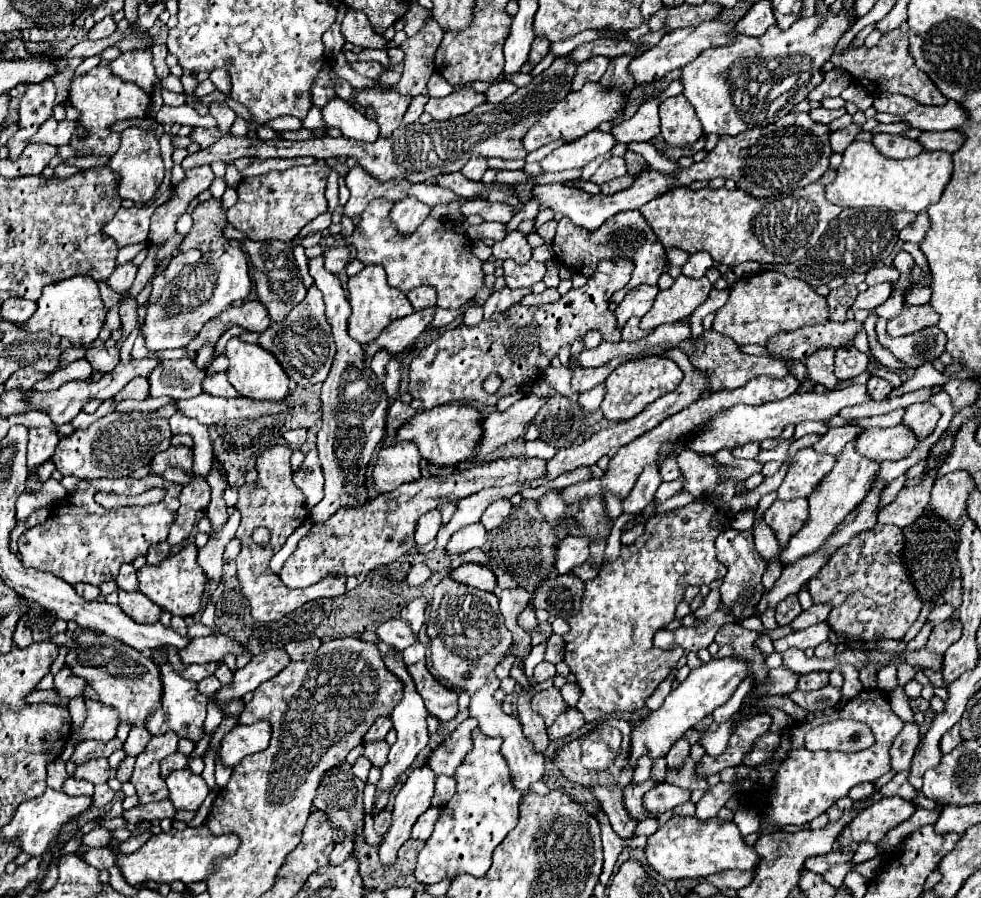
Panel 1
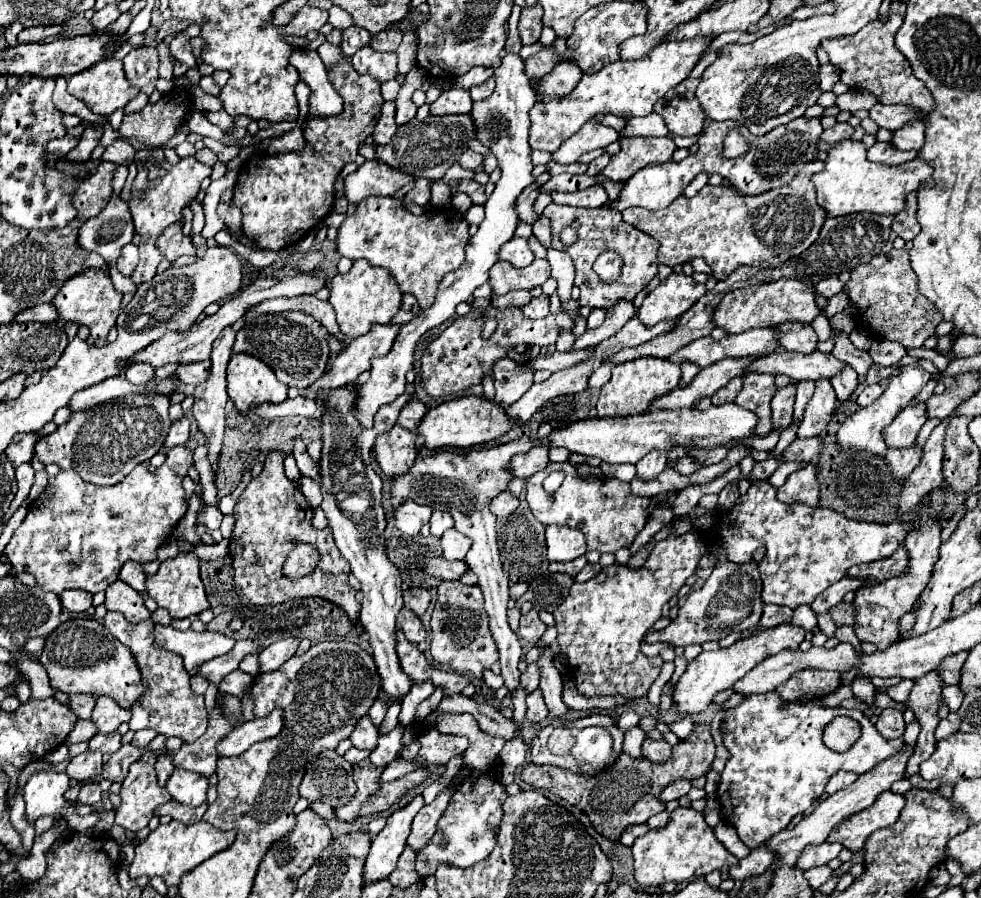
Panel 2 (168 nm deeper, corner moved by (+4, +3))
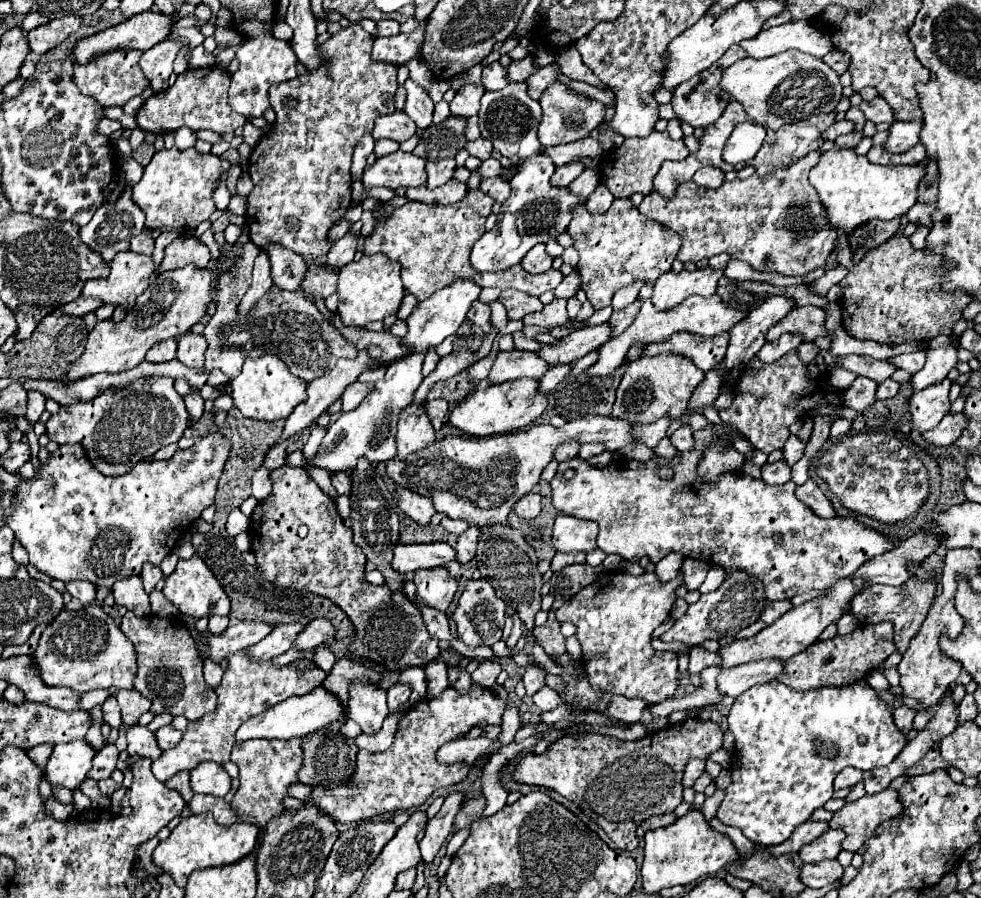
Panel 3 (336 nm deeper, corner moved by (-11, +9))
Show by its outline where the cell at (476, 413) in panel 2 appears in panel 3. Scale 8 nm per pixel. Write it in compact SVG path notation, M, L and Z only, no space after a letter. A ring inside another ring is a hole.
M515 379L499 385L479 387L451 411L449 421L453 427L469 435L487 437L497 433L519 431L529 423L533 423L537 417L541 417L545 409L547 409L547 397L539 391L539 379Z

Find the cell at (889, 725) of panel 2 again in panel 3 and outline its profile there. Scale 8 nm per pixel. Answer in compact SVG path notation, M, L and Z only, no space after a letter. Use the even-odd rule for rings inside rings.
M899 707L899 709L895 709L893 717L895 717L895 725L897 725L897 729L899 729L901 733L909 733L909 731L911 731L915 713L913 713L909 707Z

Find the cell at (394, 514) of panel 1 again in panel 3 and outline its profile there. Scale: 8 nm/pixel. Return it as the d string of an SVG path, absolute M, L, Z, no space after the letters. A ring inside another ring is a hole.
M565 441L563 445L557 447L557 451L555 451L553 457L557 461L567 461L567 459L573 459L577 455L579 455L579 443L577 441Z

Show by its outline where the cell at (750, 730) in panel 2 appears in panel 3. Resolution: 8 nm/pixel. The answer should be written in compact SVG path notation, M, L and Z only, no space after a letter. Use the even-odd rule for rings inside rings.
M865 679L847 687L819 687L811 691L795 691L779 681L755 685L735 699L727 721L729 731L735 735L735 753L731 757L731 785L725 789L717 819L723 825L741 829L749 841L761 843L763 847L783 843L797 825L805 823L815 809L823 807L833 797L833 779L841 769L855 767L859 771L869 771L889 765L907 743L905 735L895 729L893 711ZM859 737L865 737L867 743L861 745ZM815 739L837 743L839 757L829 761L815 755Z

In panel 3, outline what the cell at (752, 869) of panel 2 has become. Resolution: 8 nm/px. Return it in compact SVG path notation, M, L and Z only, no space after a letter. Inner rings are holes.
M805 821L803 825L799 825L793 831L793 835L787 841L783 841L783 843L779 843L775 847L769 847L769 851L771 851L773 857L779 857L781 853L799 851L803 845L811 843L813 839L817 839L819 835L823 835L827 829L829 829L829 825L825 821Z

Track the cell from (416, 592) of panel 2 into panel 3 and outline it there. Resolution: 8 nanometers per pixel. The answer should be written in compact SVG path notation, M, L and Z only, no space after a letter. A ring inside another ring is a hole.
M447 567L417 569L415 585L417 585L417 599L427 607L439 611L447 611L457 591L457 581L451 577Z

